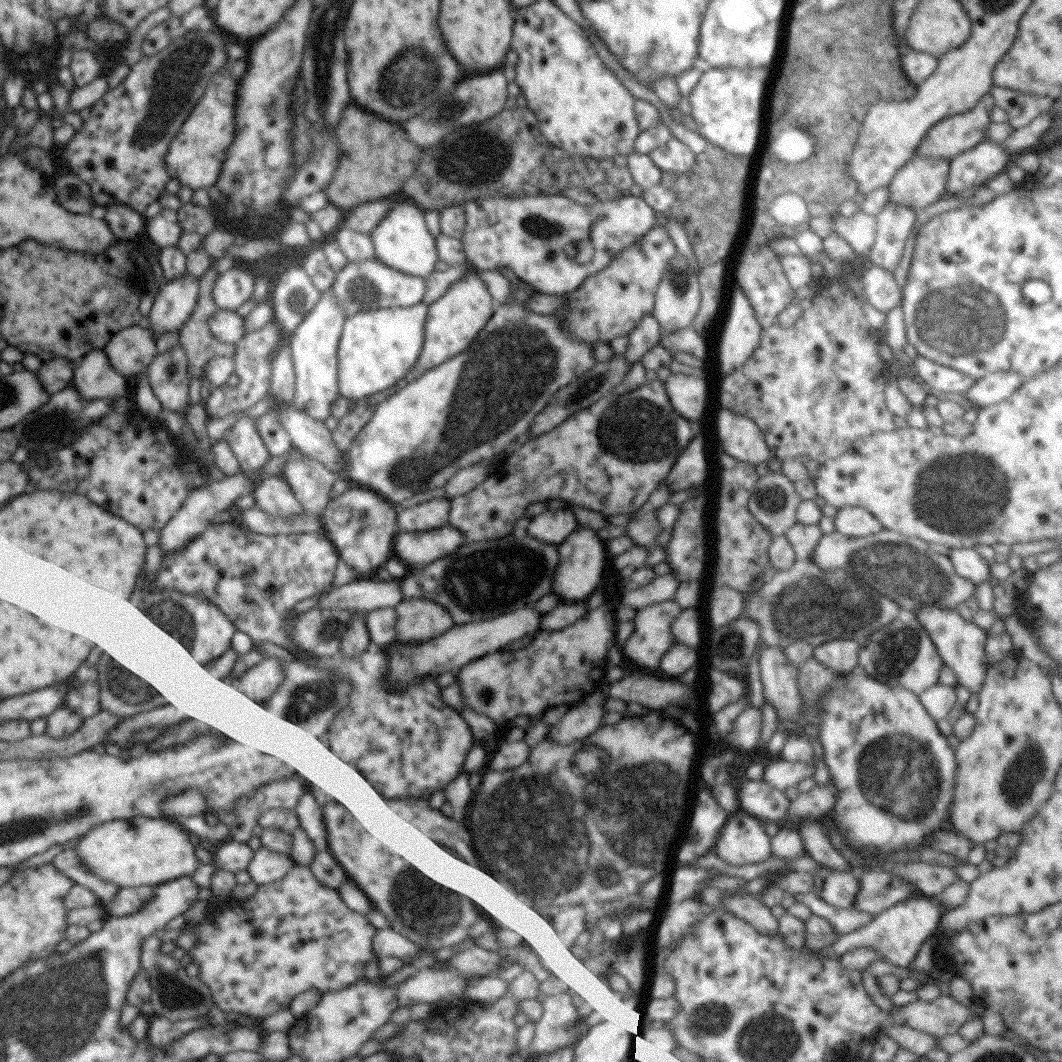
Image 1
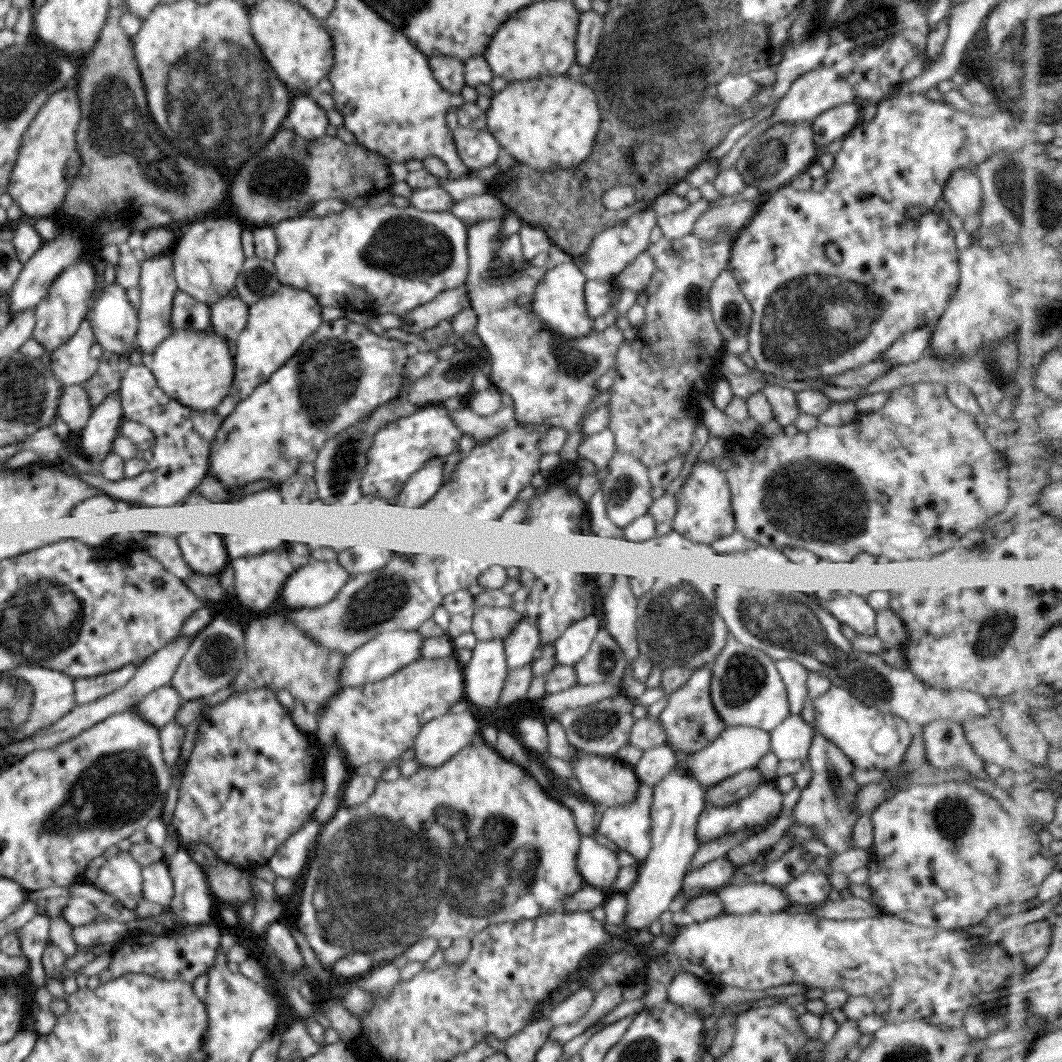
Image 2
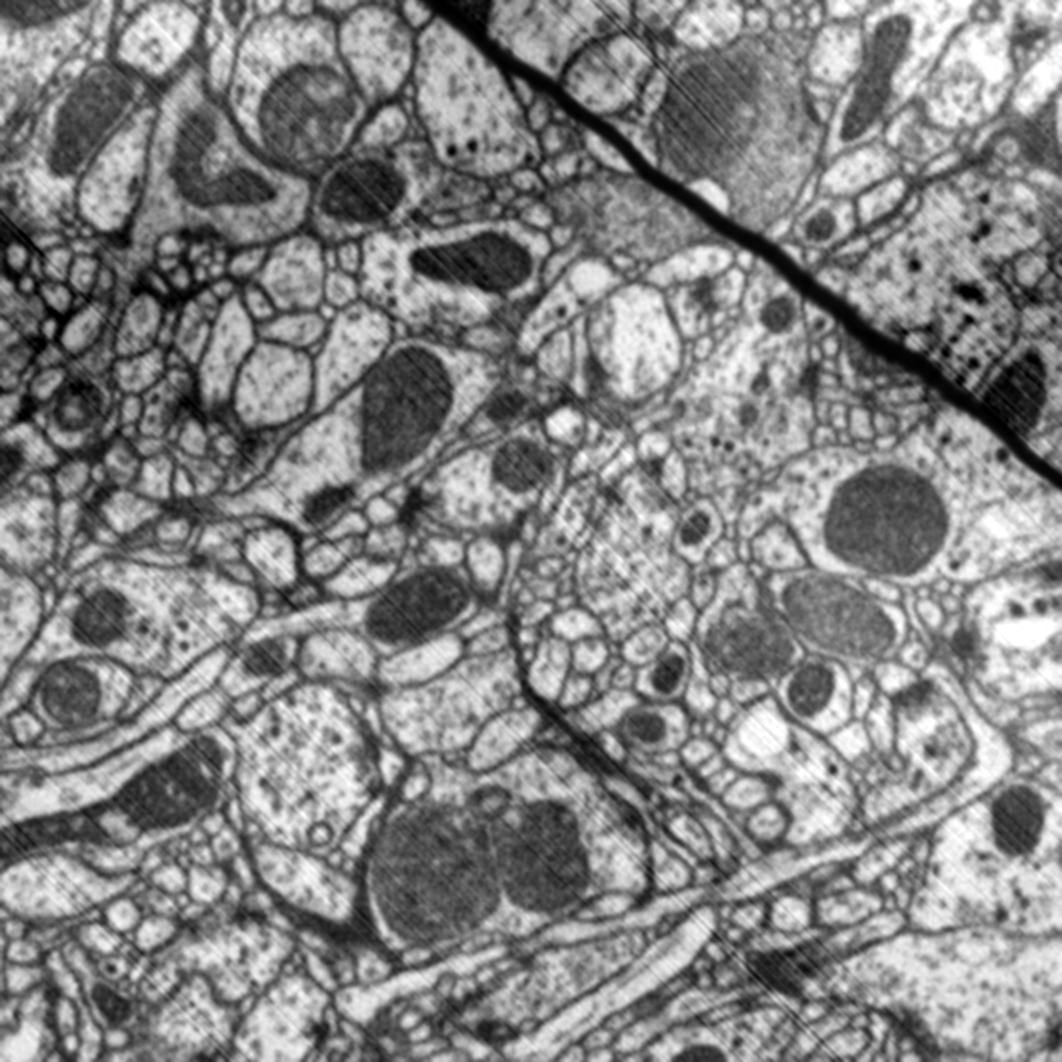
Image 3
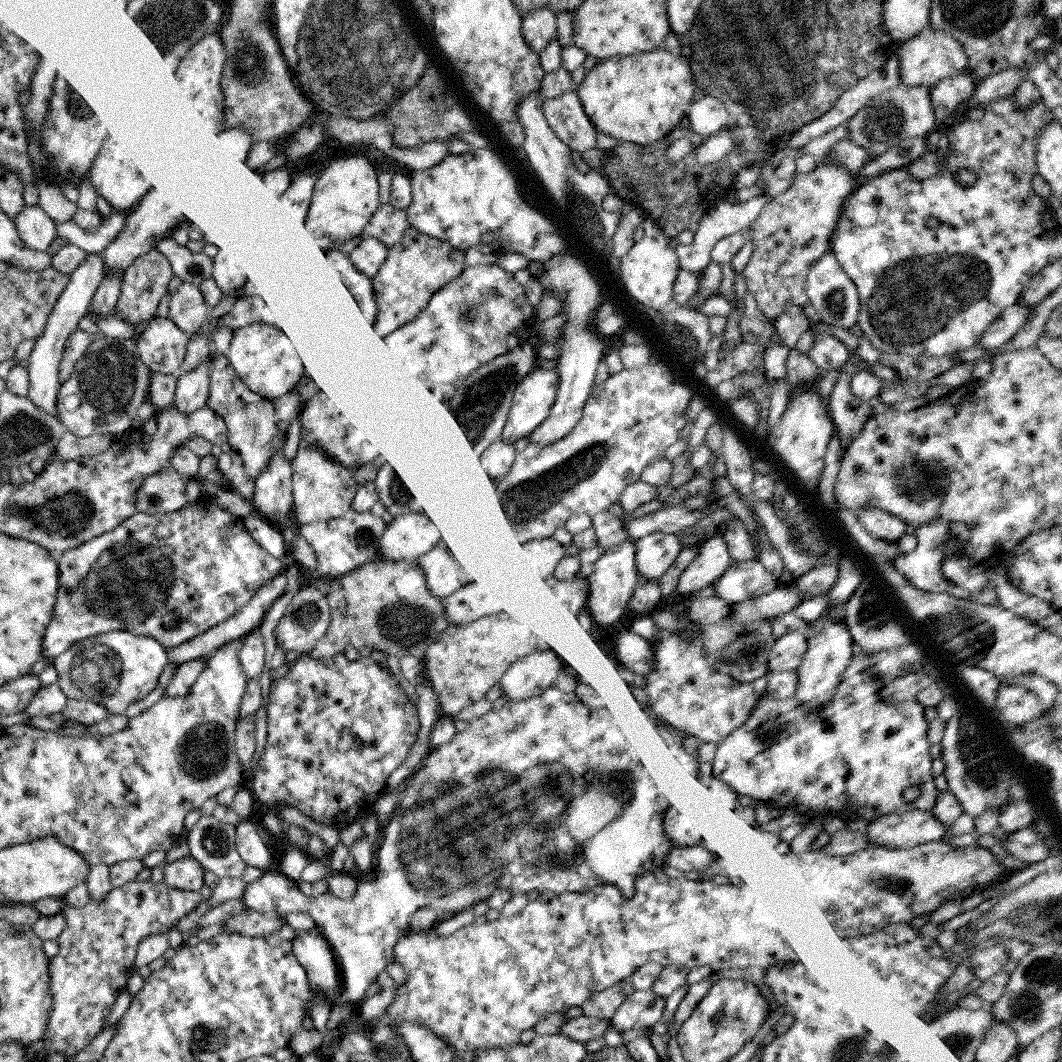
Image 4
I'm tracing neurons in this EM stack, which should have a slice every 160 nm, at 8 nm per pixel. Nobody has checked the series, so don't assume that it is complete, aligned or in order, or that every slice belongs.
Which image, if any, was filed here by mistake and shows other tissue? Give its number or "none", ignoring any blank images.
none

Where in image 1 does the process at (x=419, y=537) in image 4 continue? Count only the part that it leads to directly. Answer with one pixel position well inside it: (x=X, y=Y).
(x=415, y=550)

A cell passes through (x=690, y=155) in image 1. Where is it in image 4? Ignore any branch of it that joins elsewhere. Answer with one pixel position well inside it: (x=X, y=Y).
(x=564, y=114)

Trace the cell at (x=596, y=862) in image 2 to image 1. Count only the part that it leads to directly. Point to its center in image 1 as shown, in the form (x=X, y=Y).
(x=744, y=841)

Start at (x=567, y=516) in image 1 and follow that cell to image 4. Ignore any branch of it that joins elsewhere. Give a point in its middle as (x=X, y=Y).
(x=496, y=462)

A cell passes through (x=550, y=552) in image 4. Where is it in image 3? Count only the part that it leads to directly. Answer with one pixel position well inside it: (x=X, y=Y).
(x=421, y=664)

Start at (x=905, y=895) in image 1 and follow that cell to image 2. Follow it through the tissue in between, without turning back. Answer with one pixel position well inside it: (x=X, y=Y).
(x=813, y=888)

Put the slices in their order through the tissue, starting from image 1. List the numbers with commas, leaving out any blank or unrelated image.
1, 3, 2, 4

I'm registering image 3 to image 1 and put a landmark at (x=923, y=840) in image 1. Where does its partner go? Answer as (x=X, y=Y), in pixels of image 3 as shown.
(x=856, y=871)

